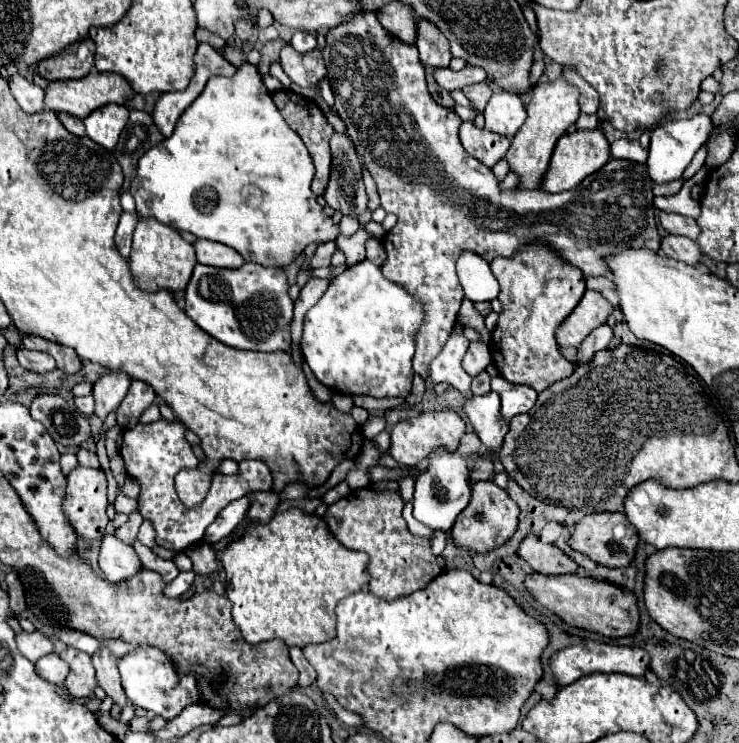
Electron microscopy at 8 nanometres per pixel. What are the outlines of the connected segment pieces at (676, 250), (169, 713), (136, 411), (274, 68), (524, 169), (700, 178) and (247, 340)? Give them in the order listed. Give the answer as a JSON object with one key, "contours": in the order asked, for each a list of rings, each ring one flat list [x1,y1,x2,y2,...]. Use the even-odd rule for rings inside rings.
{"contours":[[[673,234,661,238,661,252,673,260,681,260,691,266,695,266,701,258,701,250,693,240,683,236,673,236]],[[139,646,137,650,121,656,117,660,117,668,121,672,121,684,131,704,145,708,157,716,163,716,167,720,175,718,177,714,181,714,185,706,195,704,199,700,193,676,185,676,179,680,175,666,169,662,169,658,153,646]],[[133,380,125,400,117,408,117,422,119,422,119,426,121,428,135,426,137,418,141,416,141,412,147,406,151,406,153,400,155,400,153,388,149,384,145,384,145,382,141,382,141,380]],[[279,62,271,64,271,76,273,76,273,78,277,78,277,80,283,84,283,88,287,88,287,90,289,90,289,88,291,88,291,84,293,84,293,82,291,82,291,78,283,72,283,68,281,68,281,64,279,64]],[[563,72,559,74,559,78,555,82,545,82,531,90,531,102,527,104,527,120,521,126,521,130,513,136,511,148,505,156,511,170,517,172,521,178,519,188,533,190,541,182,541,178,549,166,549,158,553,154,557,140,579,118,579,102,577,100,579,100,577,86,569,86,569,82,563,78]],[[703,166,693,178,689,178,681,192,675,196,656,196,653,199,653,205,663,212,675,212,681,216,689,216,689,218,697,218,699,216,699,202,695,202,691,198,691,188,696,184,703,184,708,177,708,169]],[[245,262,237,270,197,264,185,288,185,312,201,330,227,346,239,350,289,352,293,300,287,290,289,284,281,268,265,268,253,262]]]}

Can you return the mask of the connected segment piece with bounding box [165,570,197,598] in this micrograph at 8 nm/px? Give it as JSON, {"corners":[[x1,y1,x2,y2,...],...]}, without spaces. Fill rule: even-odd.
{"corners":[[189,570,189,572,179,572,179,576,165,588,165,594,167,596,173,596,173,598,177,598,177,596,181,596,181,594,185,594,187,590,191,590,191,586,193,586,193,580,195,580,195,570]]}

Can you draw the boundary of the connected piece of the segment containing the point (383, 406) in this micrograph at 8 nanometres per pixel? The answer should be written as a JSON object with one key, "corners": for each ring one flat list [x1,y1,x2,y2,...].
{"corners":[[353,396,355,406,369,410,371,414,375,412,385,412,389,408,397,408,405,404,405,398,371,398,371,396]]}

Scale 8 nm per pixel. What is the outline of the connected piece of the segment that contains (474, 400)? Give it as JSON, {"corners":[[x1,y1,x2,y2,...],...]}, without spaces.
{"corners":[[489,392,485,396,471,396,463,402,463,410,475,428,475,434,481,438,487,448,501,448,503,436,509,430,509,424,501,418,501,402,497,392]]}

